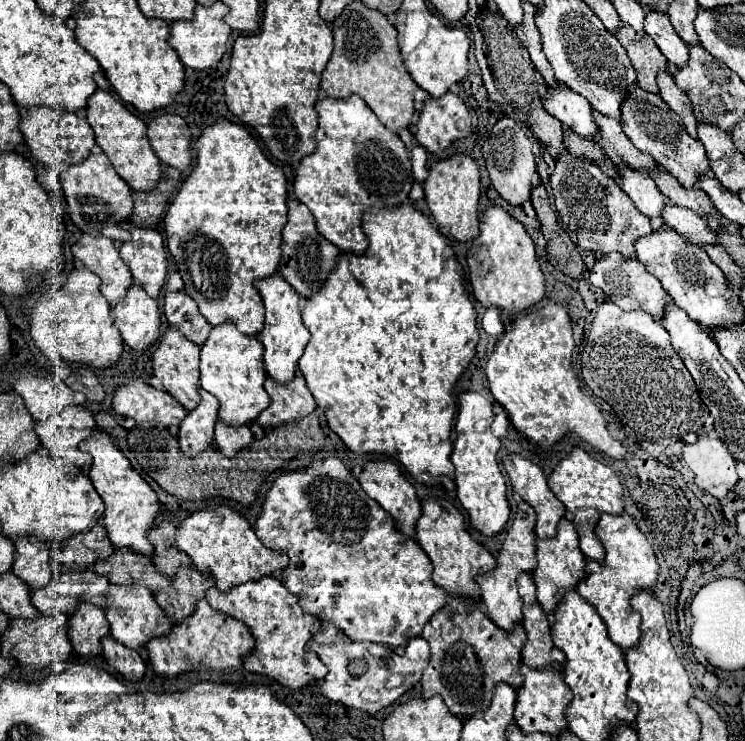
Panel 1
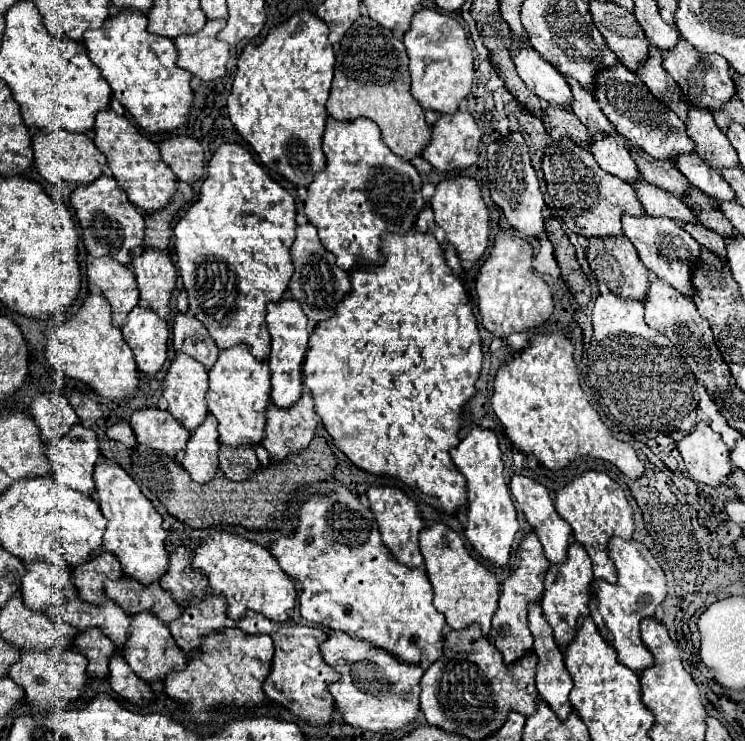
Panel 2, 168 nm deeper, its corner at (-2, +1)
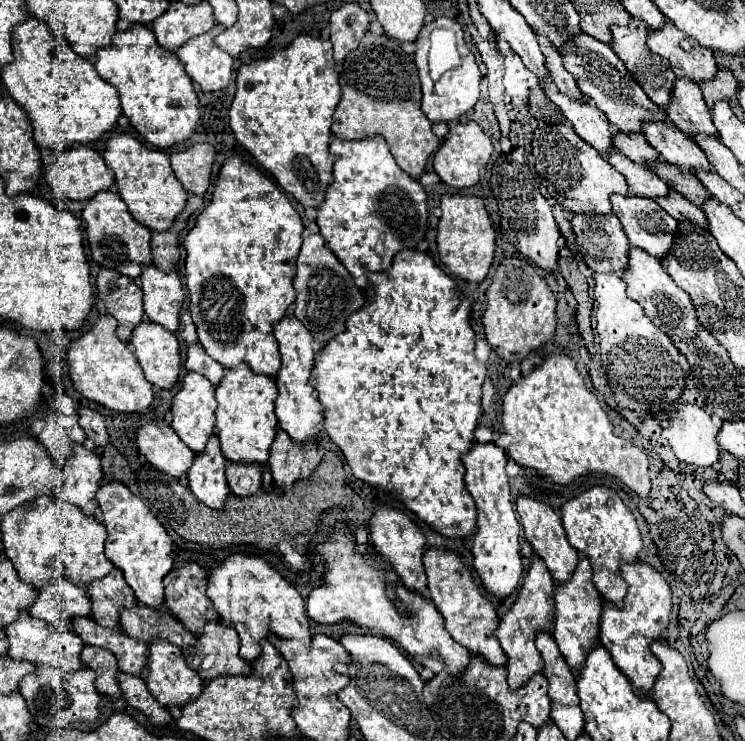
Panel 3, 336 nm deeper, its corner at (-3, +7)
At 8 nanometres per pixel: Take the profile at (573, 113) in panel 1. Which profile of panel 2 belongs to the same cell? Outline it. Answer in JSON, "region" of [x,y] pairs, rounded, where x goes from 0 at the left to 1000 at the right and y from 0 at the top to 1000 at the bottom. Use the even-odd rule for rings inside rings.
{"region":[[[689,54],[689,65],[694,65],[689,67],[689,84],[694,89],[694,97],[713,124],[718,124],[732,138],[748,140],[753,146],[769,140],[766,116],[737,84],[726,78],[723,70],[718,70],[710,59],[694,54]]]}

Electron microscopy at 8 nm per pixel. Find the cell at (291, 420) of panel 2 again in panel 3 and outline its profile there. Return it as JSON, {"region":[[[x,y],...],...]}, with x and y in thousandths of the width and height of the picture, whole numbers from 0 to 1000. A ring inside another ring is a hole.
{"region":[[[373,580],[370,594],[365,599],[360,632],[368,642],[368,653],[373,659],[389,659],[400,648],[413,648],[416,640],[430,626],[432,615],[424,599],[413,599],[413,605],[403,605],[400,599],[392,599],[381,583]]]}

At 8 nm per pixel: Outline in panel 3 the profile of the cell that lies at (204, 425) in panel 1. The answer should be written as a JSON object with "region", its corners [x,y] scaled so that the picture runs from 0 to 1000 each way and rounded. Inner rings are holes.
{"region":[[[282,588],[277,607],[263,615],[252,634],[252,656],[263,672],[285,688],[301,688],[303,672],[311,667],[301,642],[303,621],[295,610],[295,594]]]}

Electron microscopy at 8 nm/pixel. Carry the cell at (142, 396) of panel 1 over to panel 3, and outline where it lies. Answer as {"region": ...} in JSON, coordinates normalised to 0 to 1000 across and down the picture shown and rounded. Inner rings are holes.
{"region":[[[201,567],[185,580],[183,591],[188,613],[212,634],[234,648],[244,648],[260,623],[260,610],[236,588],[217,567]]]}

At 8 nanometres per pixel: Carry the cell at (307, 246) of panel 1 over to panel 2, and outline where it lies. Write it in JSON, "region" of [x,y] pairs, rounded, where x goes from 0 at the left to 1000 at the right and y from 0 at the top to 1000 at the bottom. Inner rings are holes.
{"region":[[[417,300],[399,305],[396,313],[399,313],[396,327],[391,332],[391,348],[393,348],[396,367],[388,378],[388,394],[396,405],[404,408],[407,421],[423,437],[447,424],[450,408],[455,408],[455,402],[460,402],[460,397],[471,391],[471,381],[468,381],[468,370],[458,364],[455,359],[450,359],[450,345],[439,340],[439,335],[431,329],[426,310]]]}

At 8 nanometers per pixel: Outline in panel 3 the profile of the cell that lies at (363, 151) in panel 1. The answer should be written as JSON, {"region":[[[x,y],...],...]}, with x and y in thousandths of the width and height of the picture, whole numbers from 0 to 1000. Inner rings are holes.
{"region":[[[448,186],[443,205],[454,211],[448,221],[448,248],[438,256],[438,270],[427,283],[430,316],[448,345],[475,372],[483,391],[494,389],[494,367],[515,367],[526,348],[545,335],[558,335],[572,316],[574,275],[561,243],[553,243],[523,211],[510,186],[464,192]]]}

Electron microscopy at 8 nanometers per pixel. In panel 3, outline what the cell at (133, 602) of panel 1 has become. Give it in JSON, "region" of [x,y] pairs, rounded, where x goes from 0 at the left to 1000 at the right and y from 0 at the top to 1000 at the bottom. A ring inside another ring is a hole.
{"region":[[[207,864],[201,869],[201,880],[199,880],[199,901],[191,912],[191,918],[196,920],[199,931],[204,934],[204,939],[220,950],[223,955],[236,953],[244,955],[250,953],[255,945],[263,945],[263,939],[271,937],[271,918],[268,912],[252,901],[247,883],[236,874],[231,874],[231,869],[226,869],[223,864]]]}

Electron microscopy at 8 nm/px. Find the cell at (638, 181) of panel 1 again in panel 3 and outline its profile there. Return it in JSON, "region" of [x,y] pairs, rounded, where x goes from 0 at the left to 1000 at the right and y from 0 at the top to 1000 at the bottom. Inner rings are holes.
{"region":[[[736,103],[725,105],[725,116],[736,135],[741,135],[752,146],[757,159],[768,167],[768,173],[784,192],[789,192],[805,208],[813,208],[816,202],[824,200],[819,165],[792,135],[768,135],[765,130],[746,121],[741,116],[741,105]]]}

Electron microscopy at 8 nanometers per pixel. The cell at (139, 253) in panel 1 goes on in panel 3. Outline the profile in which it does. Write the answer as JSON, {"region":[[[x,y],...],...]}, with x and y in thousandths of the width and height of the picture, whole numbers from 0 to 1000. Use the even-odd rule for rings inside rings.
{"region":[[[209,359],[191,362],[193,421],[199,432],[215,437],[226,448],[236,448],[242,437],[242,418],[247,410],[247,391],[236,367],[215,367]]]}

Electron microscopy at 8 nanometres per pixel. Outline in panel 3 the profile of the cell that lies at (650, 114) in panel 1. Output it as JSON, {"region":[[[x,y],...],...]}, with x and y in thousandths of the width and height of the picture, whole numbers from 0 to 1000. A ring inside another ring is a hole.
{"region":[[[776,46],[765,54],[760,54],[749,65],[754,76],[757,92],[770,103],[779,124],[789,132],[797,135],[797,140],[811,151],[816,165],[838,178],[859,178],[859,162],[881,162],[881,159],[894,159],[894,151],[886,143],[872,140],[870,130],[848,108],[838,86],[832,86],[832,78],[821,70],[821,65],[789,46]]]}

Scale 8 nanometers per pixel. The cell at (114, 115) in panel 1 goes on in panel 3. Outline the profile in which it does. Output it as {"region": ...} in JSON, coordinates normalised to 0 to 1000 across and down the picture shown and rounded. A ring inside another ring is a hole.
{"region":[[[150,181],[150,186],[142,194],[140,219],[153,232],[158,262],[169,273],[177,294],[183,300],[193,302],[204,313],[228,310],[236,291],[250,278],[252,262],[244,254],[244,248],[239,246],[239,240],[234,238],[226,208],[185,192],[174,181]]]}

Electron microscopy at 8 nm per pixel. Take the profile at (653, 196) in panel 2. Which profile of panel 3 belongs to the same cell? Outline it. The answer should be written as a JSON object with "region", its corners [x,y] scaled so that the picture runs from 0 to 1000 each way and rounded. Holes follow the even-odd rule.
{"region":[[[821,202],[811,211],[811,216],[816,216],[816,221],[821,221],[832,235],[838,235],[846,262],[883,267],[883,265],[891,265],[891,259],[897,259],[897,248],[891,248],[875,229],[848,219],[835,205]]]}

